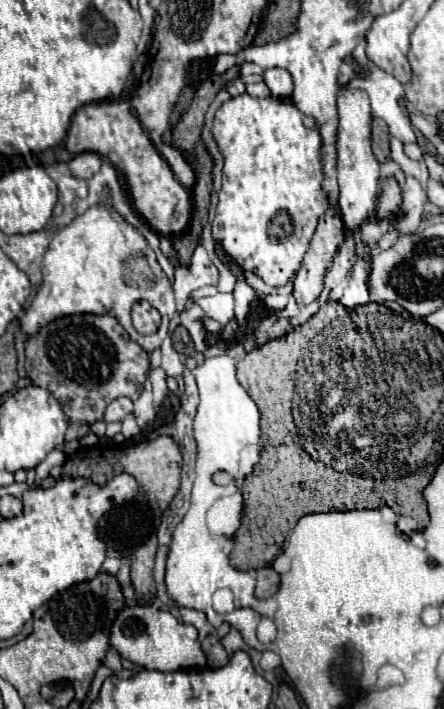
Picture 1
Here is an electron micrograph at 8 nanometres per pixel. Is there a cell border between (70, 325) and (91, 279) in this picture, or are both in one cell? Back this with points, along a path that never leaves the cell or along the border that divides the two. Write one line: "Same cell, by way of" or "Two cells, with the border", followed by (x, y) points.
Two cells, with the border (27, 335), (36, 334), (47, 323), (62, 316), (85, 313), (109, 314), (122, 323), (130, 338), (133, 338), (134, 342), (142, 346), (146, 352)

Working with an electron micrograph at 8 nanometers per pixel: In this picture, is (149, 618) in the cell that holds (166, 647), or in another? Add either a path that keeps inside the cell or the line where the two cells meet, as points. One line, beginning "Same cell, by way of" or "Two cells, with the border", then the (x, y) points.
Same cell, by way of (160, 641)

